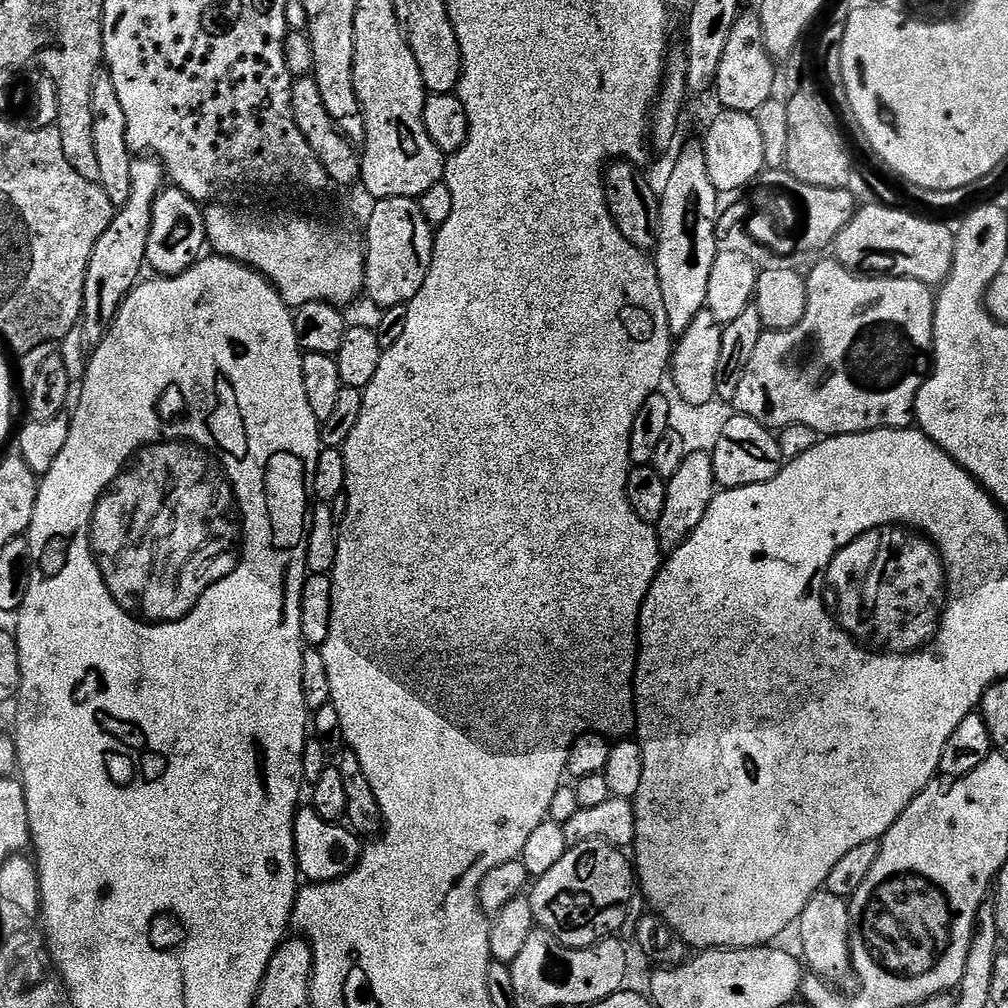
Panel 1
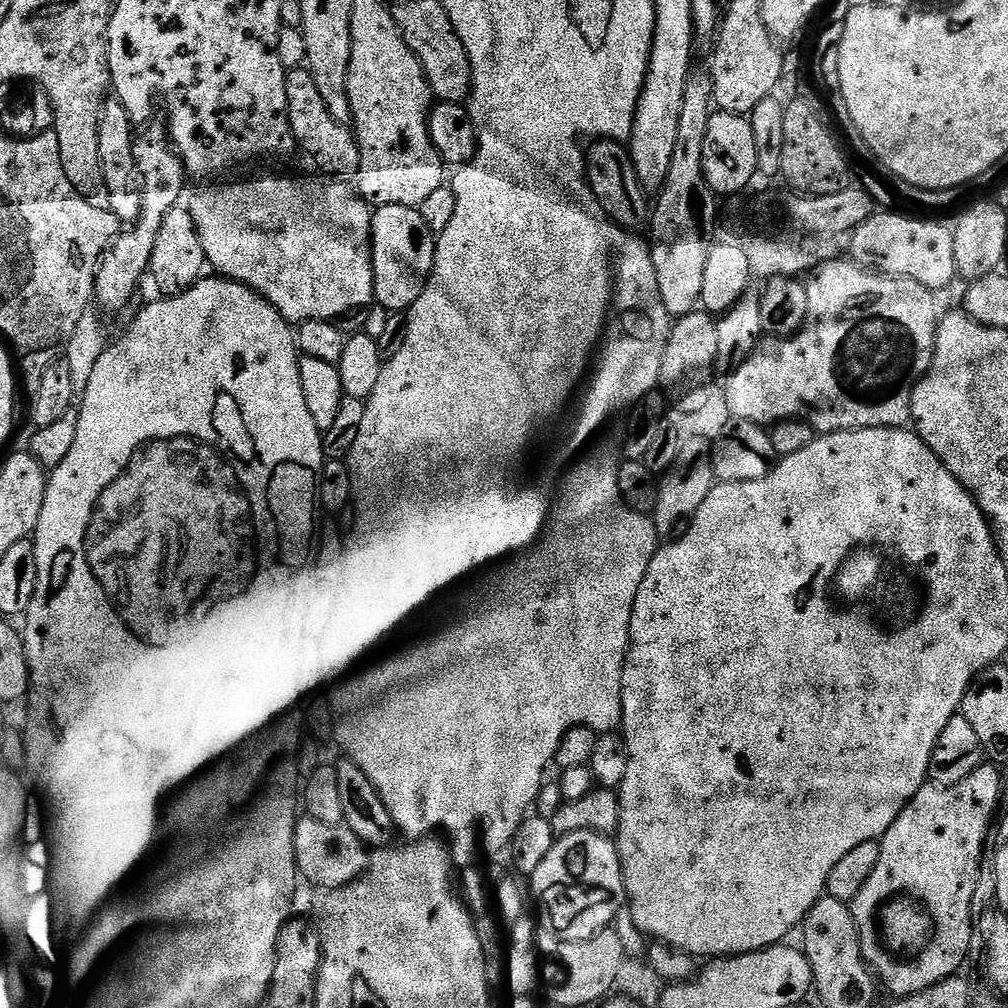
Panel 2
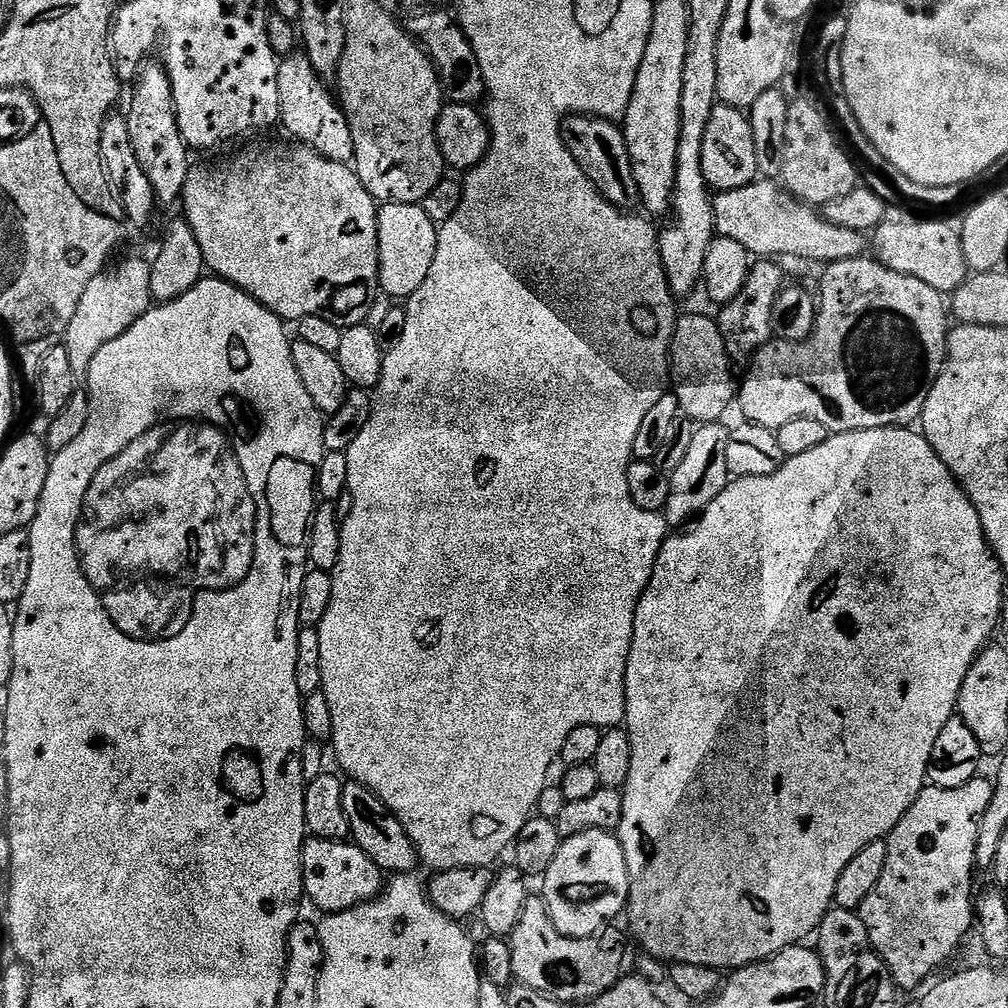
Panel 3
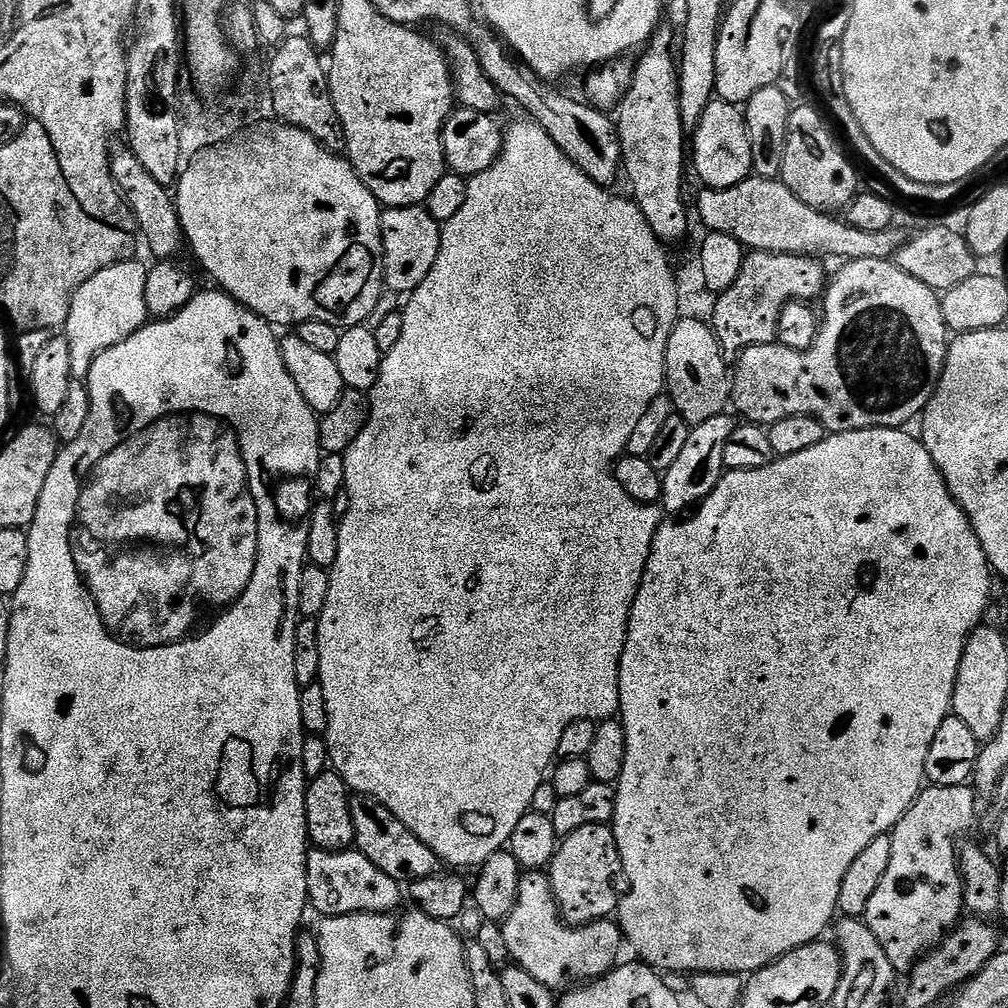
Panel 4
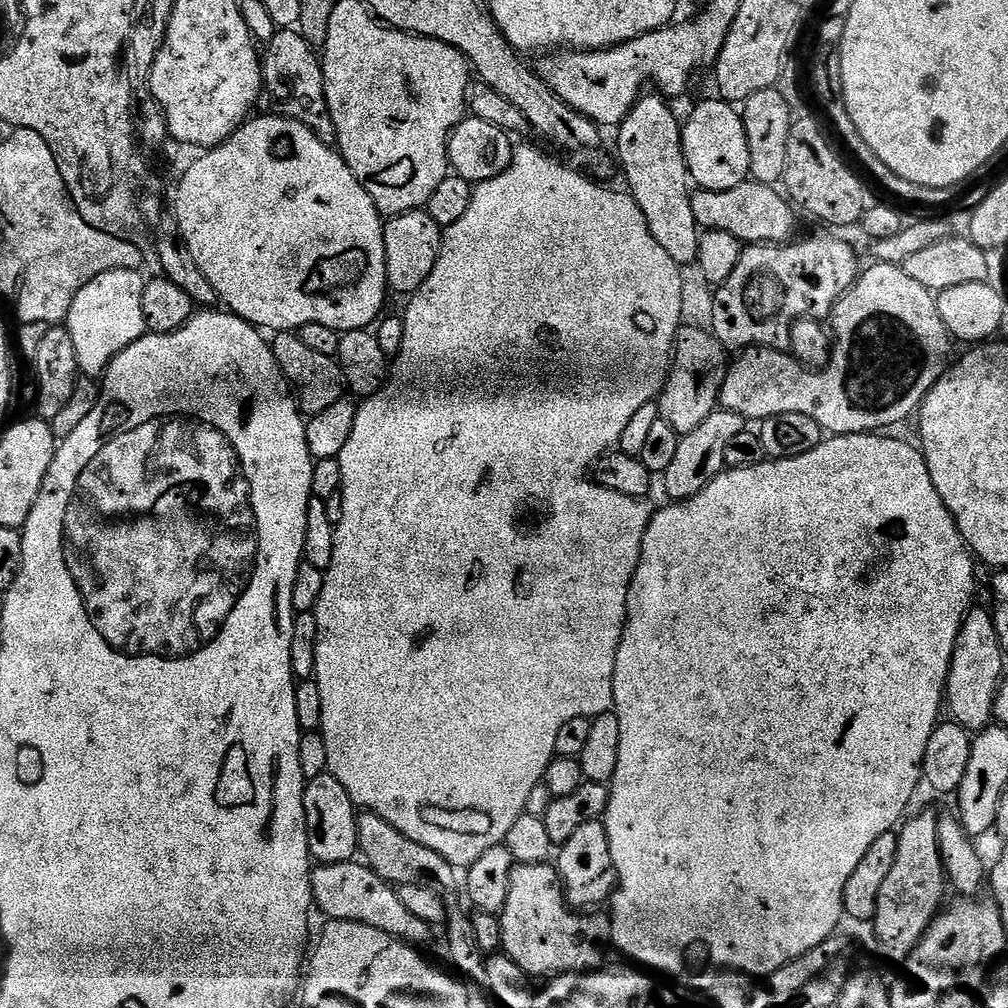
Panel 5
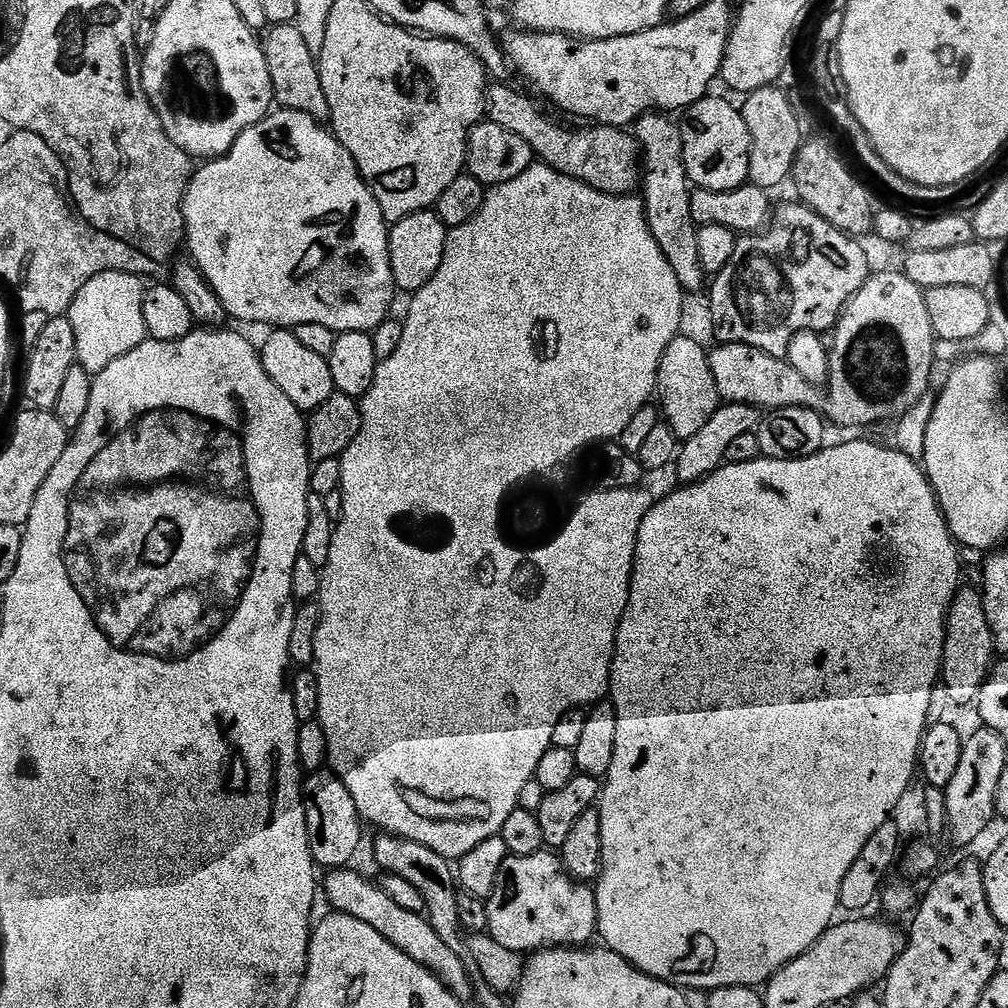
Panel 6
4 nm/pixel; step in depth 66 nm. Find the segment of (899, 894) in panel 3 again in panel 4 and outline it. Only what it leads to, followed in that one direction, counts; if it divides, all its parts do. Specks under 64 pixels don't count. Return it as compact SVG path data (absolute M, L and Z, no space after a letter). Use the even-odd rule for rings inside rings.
M968 784L925 787L890 833L890 867L886 869L882 882L878 882L878 890L874 890L870 897L870 906L866 906L862 919L874 938L878 938L882 950L886 950L886 958L890 958L897 973L911 973L912 967L937 948L962 919L964 883L960 877L958 841L976 820L976 800L977 793Z

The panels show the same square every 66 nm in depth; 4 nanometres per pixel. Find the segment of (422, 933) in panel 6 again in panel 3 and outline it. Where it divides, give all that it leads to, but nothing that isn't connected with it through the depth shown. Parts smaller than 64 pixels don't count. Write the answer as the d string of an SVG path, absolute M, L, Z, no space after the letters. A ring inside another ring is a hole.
M321 836L305 839L302 850L302 870L304 871L305 897L309 901L312 899L321 908L321 913L324 914L341 912L347 908L353 908L363 901L372 900L384 891L386 883L385 873L380 871L379 866L356 843L349 842L347 839L327 840Z

